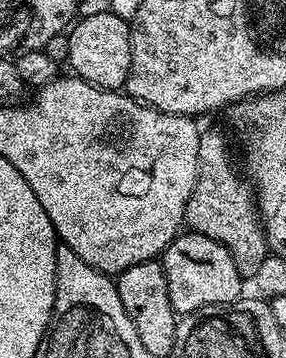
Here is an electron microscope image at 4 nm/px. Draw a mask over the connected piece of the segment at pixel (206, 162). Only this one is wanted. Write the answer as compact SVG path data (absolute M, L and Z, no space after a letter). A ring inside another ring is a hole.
M203 131L198 137L198 173L192 198L188 198L185 227L199 232L224 246L242 271L243 277L253 277L254 271L268 254L266 233L262 231L260 217L252 192L234 169L230 148L218 132Z

